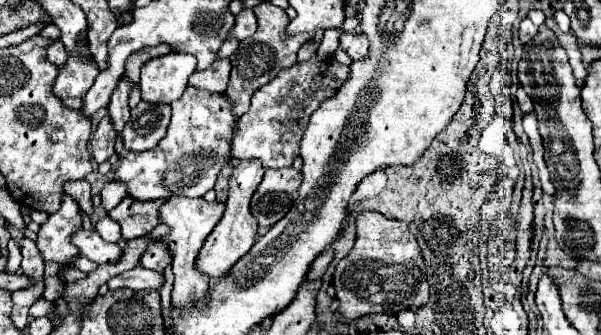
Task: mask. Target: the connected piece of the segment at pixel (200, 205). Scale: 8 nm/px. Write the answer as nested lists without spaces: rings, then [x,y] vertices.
[[[171,196],[159,208],[161,224],[169,226],[169,232],[163,236],[163,240],[169,242],[171,250],[175,252],[175,260],[171,264],[173,266],[173,274],[175,274],[173,302],[181,310],[191,308],[191,300],[199,300],[199,298],[207,296],[209,278],[201,270],[197,270],[195,260],[197,260],[197,254],[199,254],[203,242],[207,240],[207,236],[213,232],[213,228],[221,220],[223,210],[225,210],[223,204],[217,204],[217,202],[209,204],[203,198],[185,198],[185,196]]]

